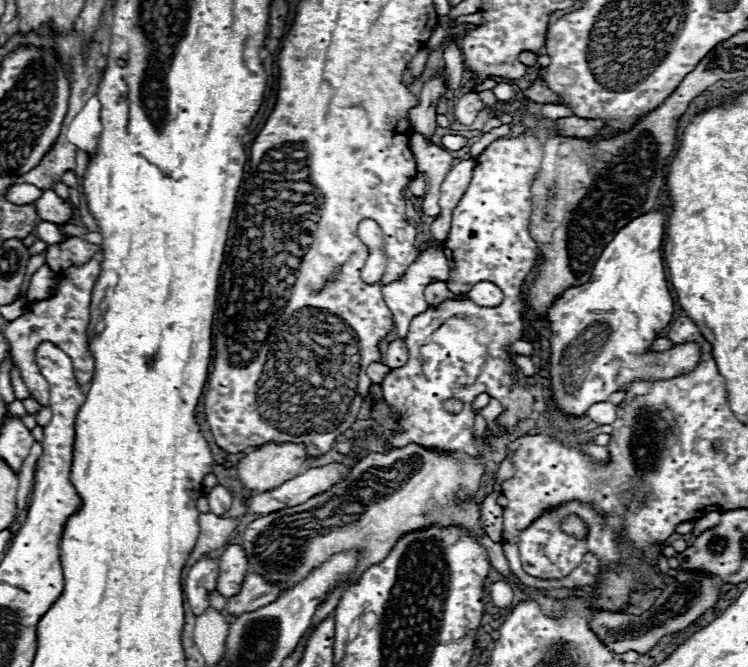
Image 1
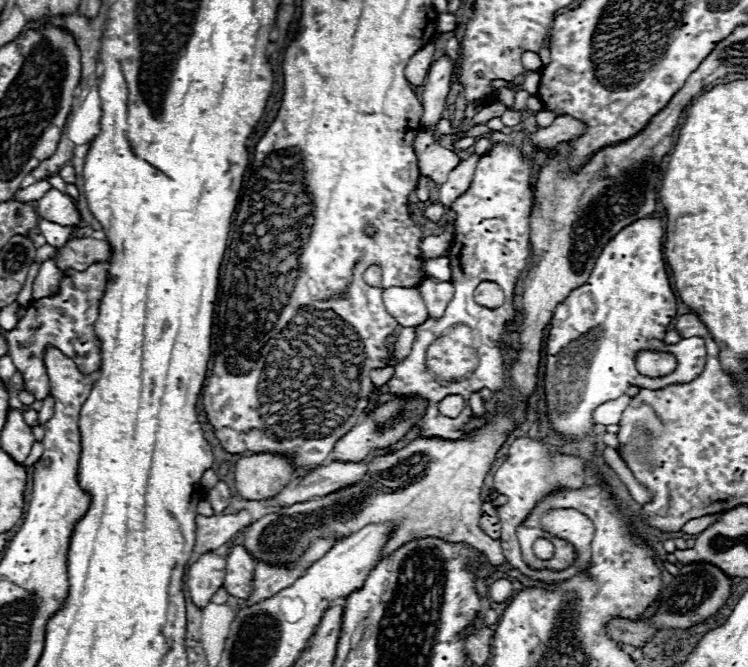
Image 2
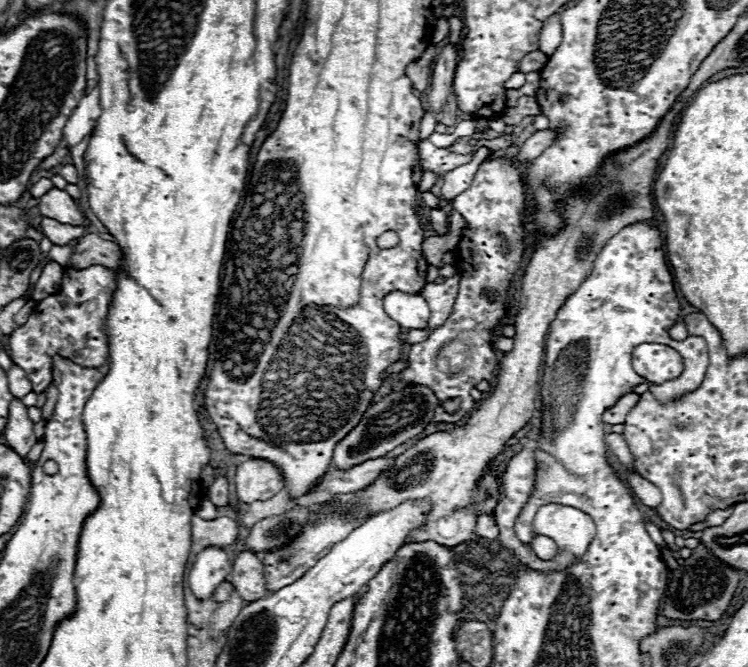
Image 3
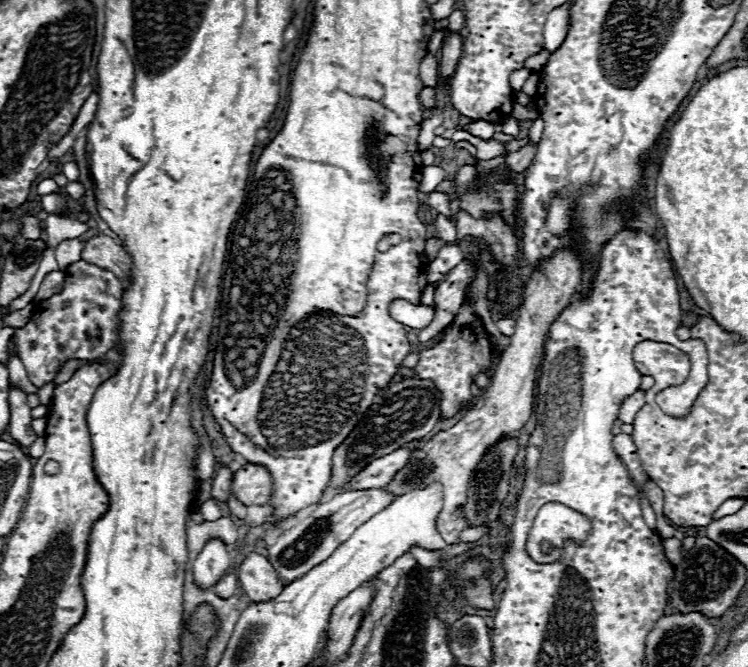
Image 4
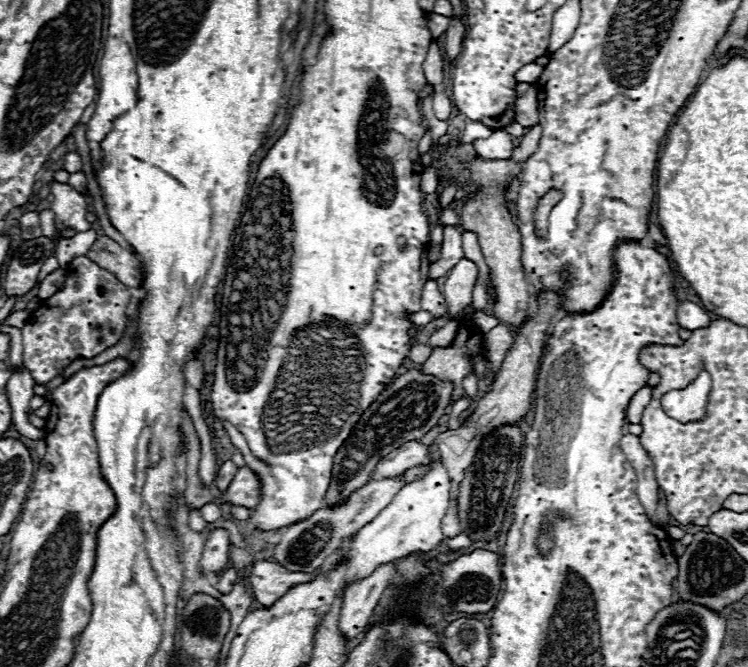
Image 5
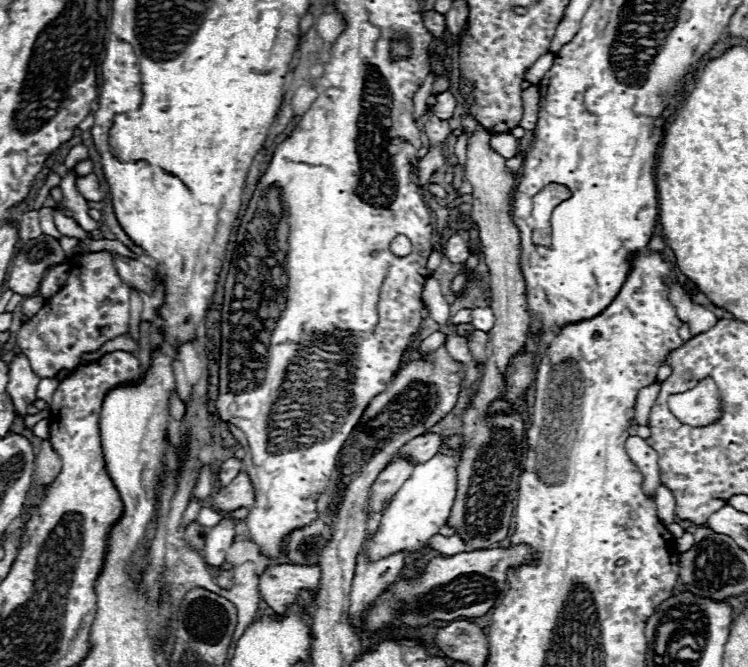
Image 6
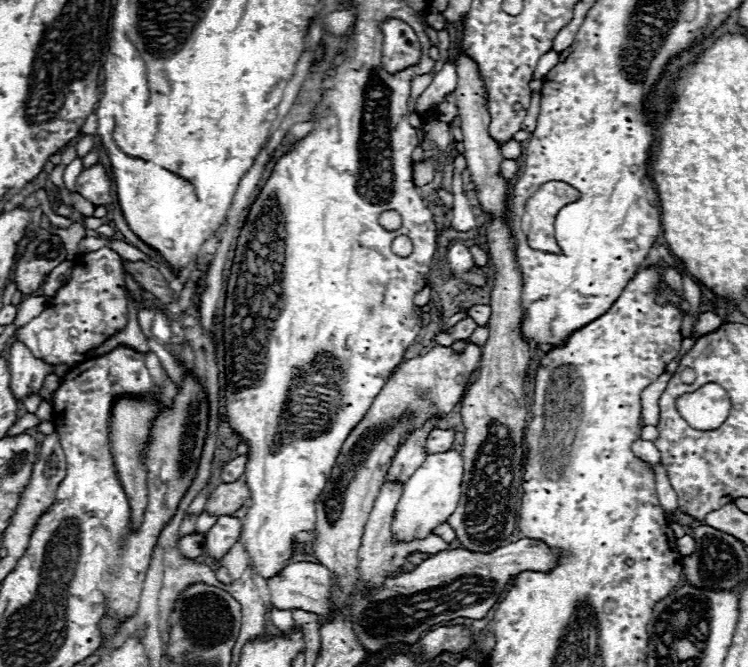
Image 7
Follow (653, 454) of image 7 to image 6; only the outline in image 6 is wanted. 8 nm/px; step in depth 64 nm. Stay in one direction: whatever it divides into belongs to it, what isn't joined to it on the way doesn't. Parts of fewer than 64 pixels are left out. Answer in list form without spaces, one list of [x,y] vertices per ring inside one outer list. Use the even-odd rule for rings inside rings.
[[[630,436],[626,440],[626,452],[632,458],[632,462],[640,468],[644,474],[644,492],[654,496],[656,486],[660,484],[660,474],[658,474],[658,454],[652,446],[648,446],[642,438]]]

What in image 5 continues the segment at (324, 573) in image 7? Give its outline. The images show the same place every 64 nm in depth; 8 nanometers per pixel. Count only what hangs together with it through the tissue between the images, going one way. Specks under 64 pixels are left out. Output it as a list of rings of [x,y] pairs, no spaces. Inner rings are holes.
[[[266,560],[256,562],[256,566],[250,572],[250,586],[254,598],[264,606],[272,606],[292,586],[302,582],[312,582],[312,580],[314,580],[314,572],[290,572],[284,566]]]

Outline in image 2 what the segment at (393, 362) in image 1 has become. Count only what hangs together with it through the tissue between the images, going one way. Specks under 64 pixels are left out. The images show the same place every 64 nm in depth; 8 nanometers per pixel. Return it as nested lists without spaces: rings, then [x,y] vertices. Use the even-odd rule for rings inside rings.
[[[398,328],[396,336],[398,338],[396,338],[394,346],[392,346],[392,354],[394,354],[396,362],[402,362],[410,354],[410,348],[412,348],[412,344],[416,340],[416,332],[410,330],[410,328],[402,328],[402,330]]]

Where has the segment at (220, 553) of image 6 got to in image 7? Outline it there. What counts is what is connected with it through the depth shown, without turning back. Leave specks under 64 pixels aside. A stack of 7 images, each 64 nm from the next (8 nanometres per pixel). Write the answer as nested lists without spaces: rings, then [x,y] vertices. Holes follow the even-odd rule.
[[[220,516],[218,522],[212,526],[212,530],[206,534],[206,550],[212,558],[220,560],[240,538],[242,520],[236,516]]]

